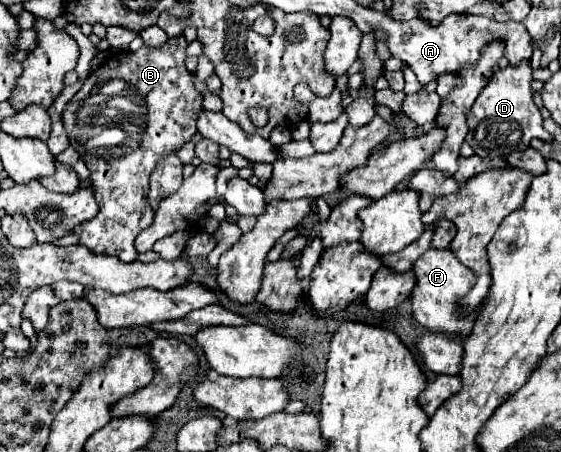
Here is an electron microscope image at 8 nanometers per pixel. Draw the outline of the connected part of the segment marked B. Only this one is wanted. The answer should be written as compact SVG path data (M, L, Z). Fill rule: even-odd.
M169 38L159 48L139 48L137 52L117 54L117 58L107 60L99 68L99 74L93 72L85 80L83 88L63 110L63 126L69 142L83 156L91 172L89 180L93 194L101 204L101 210L93 220L73 228L81 238L81 244L93 254L117 256L123 262L137 260L139 254L133 242L155 218L155 212L147 202L149 176L161 156L179 150L197 132L197 116L203 108L203 96L193 88L191 72L185 68L185 48L187 40ZM113 78L125 80L137 92L137 104L119 110L119 106L111 106L109 100L97 100L97 96L101 96L97 82L105 84ZM129 108L131 114L127 114ZM97 118L99 132L95 128ZM111 128L125 130L127 138L121 138L119 144L105 146L105 132L109 138Z

